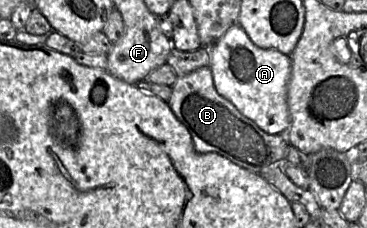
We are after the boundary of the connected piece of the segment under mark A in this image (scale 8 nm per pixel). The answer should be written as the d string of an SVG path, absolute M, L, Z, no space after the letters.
M239 25L229 28L210 50L210 70L216 91L230 101L245 117L268 134L285 134L290 126L287 87L291 74L291 58L274 49L262 49L253 44Z

